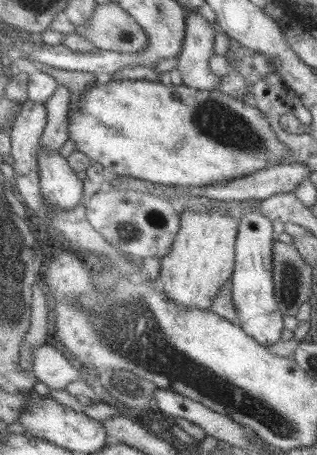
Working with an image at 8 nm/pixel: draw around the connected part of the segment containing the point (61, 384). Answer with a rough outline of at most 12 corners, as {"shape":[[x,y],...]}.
{"shape":[[56,347],[34,351],[32,373],[49,389],[82,379]]}

